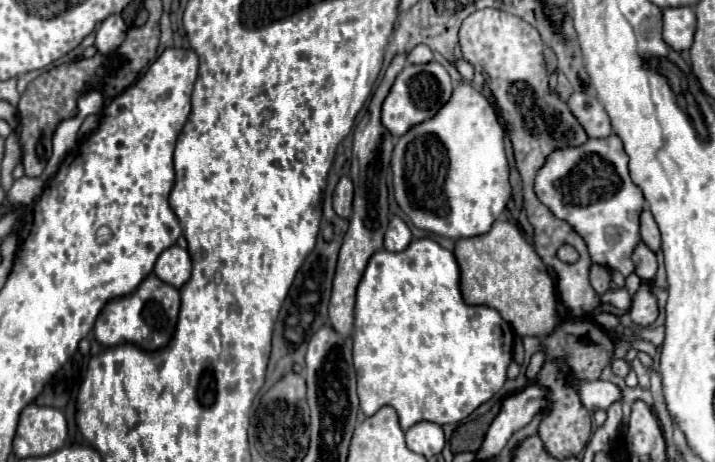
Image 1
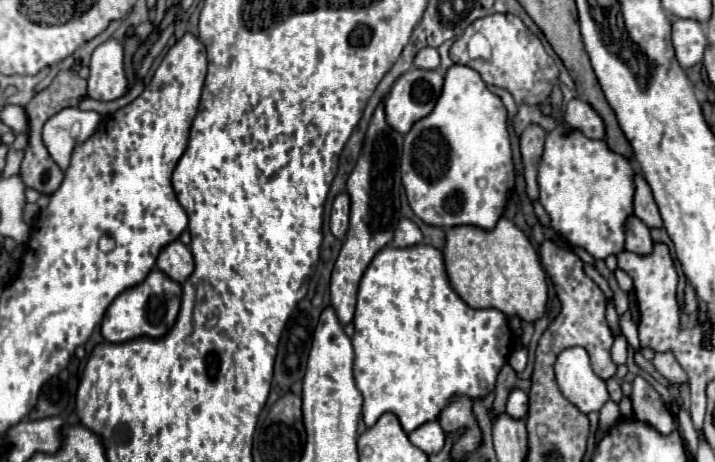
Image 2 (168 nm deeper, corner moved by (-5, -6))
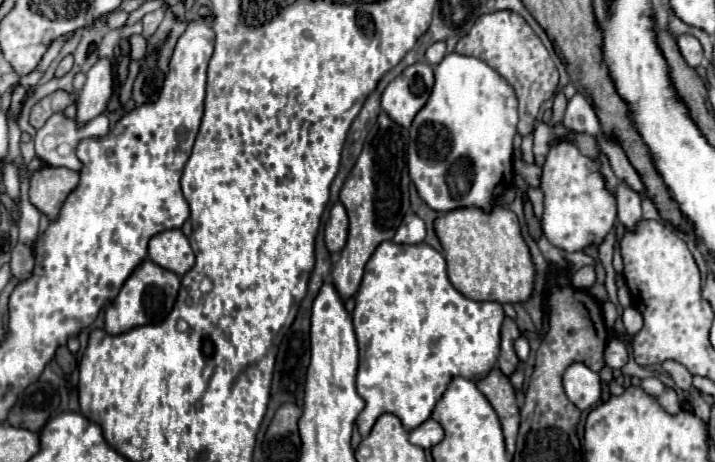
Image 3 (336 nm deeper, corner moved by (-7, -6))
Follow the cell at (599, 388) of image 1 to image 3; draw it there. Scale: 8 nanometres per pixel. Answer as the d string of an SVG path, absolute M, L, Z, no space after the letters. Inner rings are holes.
M572 362L564 372L564 390L570 402L576 404L580 410L592 408L600 402L602 396L600 376L586 364Z

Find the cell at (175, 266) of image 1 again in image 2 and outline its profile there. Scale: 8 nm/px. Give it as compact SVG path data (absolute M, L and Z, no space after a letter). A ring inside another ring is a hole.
M174 240L162 248L162 252L158 254L156 266L172 280L182 284L194 272L192 252L180 240Z

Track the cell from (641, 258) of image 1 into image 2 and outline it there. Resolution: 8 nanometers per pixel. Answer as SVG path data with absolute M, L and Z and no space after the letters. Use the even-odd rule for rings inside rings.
M630 214L626 220L626 242L624 248L636 254L648 254L652 252L652 238L648 226L636 216Z

